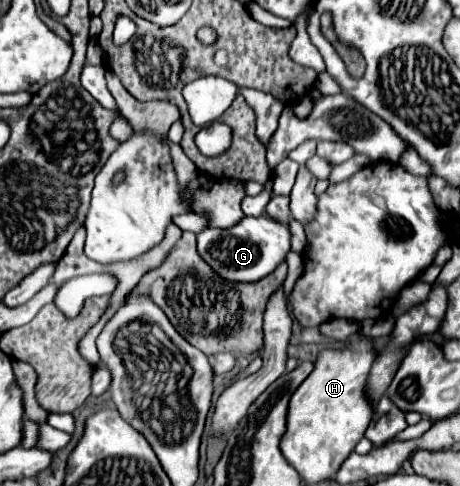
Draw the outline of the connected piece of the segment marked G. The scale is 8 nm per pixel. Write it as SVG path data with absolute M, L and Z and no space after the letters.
M244 217L238 225L230 229L204 229L198 233L198 255L218 273L218 277L234 283L254 283L260 281L262 277L268 277L288 255L290 251L290 231L286 223L278 223L272 217Z

